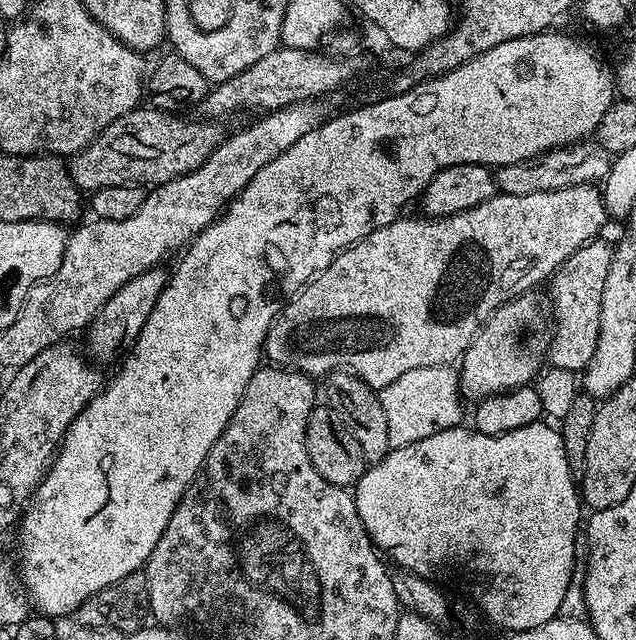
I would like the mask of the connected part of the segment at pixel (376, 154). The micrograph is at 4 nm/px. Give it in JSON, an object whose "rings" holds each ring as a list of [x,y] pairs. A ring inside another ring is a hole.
{"rings":[[[544,32],[521,36],[517,40],[505,40],[505,44],[497,44],[497,48],[481,52],[481,56],[473,56],[473,60],[449,72],[418,82],[412,90],[406,90],[404,94],[392,93],[391,98],[371,102],[368,106],[359,106],[356,110],[347,110],[336,118],[328,117],[318,128],[301,136],[301,140],[297,140],[293,148],[269,160],[269,164],[265,164],[265,168],[261,168],[261,172],[257,172],[257,176],[253,176],[253,180],[249,180],[249,184],[245,184],[245,188],[231,199],[219,217],[193,239],[186,247],[187,255],[180,260],[179,267],[170,271],[167,287],[159,294],[157,304],[153,304],[153,312],[149,312],[149,320],[145,320],[145,328],[141,328],[139,339],[118,363],[119,371],[109,378],[95,399],[63,433],[63,441],[51,465],[47,467],[43,481],[31,495],[31,501],[27,503],[17,523],[17,570],[30,605],[34,609],[36,606],[35,610],[40,615],[46,615],[52,620],[59,620],[62,614],[74,615],[79,605],[89,600],[89,596],[110,586],[120,585],[146,567],[153,548],[157,548],[157,540],[161,540],[161,532],[165,532],[173,512],[183,499],[184,492],[191,487],[192,480],[202,470],[203,462],[209,456],[213,444],[217,444],[233,412],[237,412],[237,404],[241,404],[241,396],[249,380],[256,370],[260,369],[267,333],[272,322],[279,317],[285,303],[321,271],[329,268],[329,264],[333,264],[339,253],[357,244],[369,232],[377,232],[377,228],[393,224],[396,218],[404,213],[403,206],[409,205],[414,198],[416,201],[429,184],[429,180],[433,180],[433,176],[437,176],[437,172],[445,168],[457,164],[479,164],[488,168],[508,166],[511,163],[526,162],[528,158],[535,158],[546,150],[558,150],[559,147],[569,146],[572,142],[582,142],[594,135],[595,129],[601,124],[601,116],[605,116],[605,112],[609,112],[609,108],[617,100],[615,74],[612,67],[609,68],[603,63],[602,56],[589,43],[582,42],[571,34],[555,33]]]}

